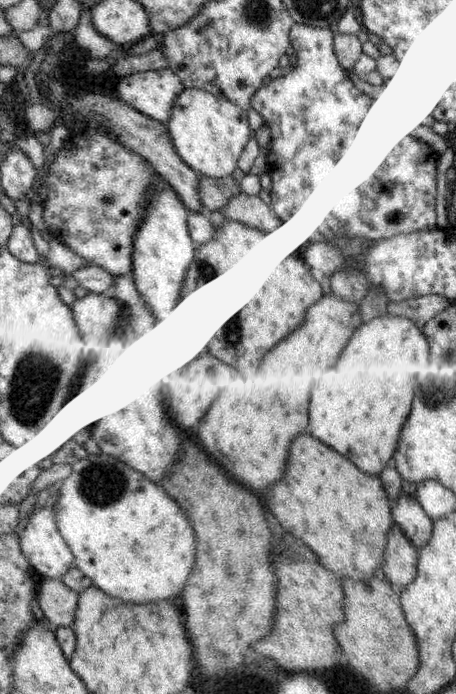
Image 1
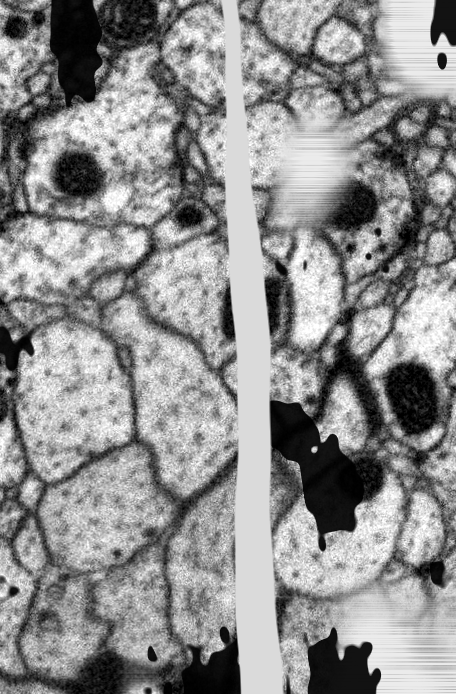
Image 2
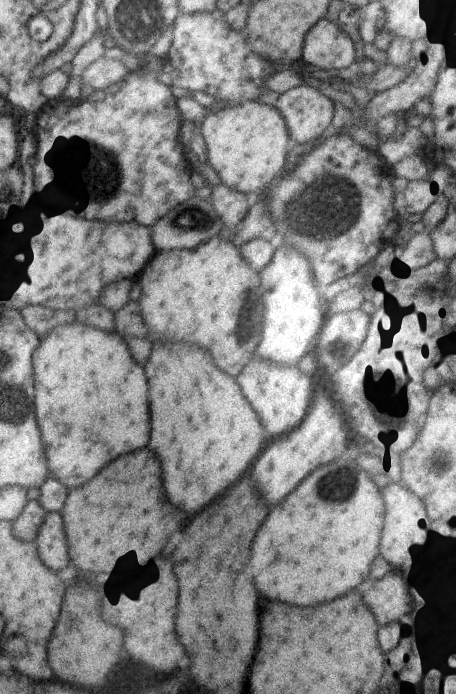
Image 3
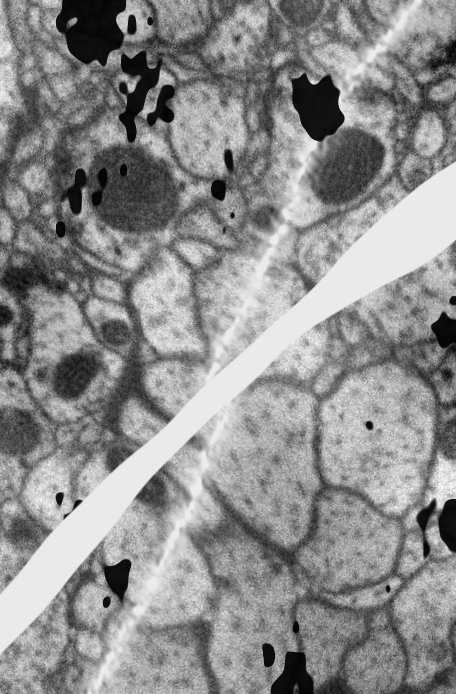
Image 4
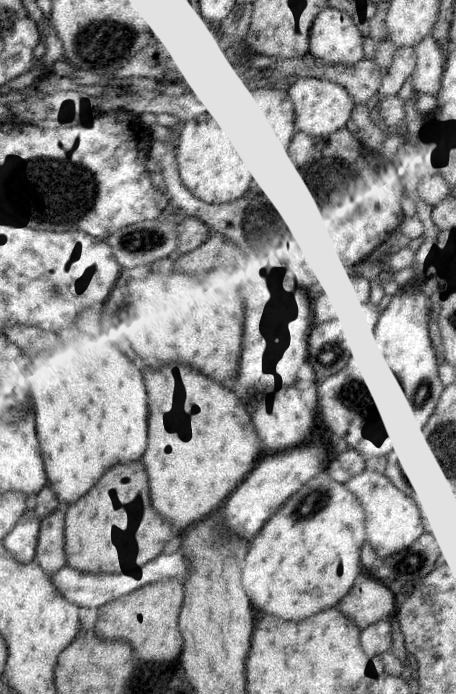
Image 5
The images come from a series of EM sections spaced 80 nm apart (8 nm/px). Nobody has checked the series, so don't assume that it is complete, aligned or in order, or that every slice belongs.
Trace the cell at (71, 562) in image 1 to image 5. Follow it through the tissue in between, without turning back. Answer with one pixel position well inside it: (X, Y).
(392, 523)

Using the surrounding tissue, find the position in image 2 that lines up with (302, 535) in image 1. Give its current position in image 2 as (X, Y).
(145, 532)

